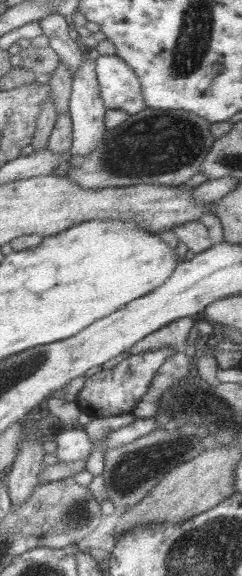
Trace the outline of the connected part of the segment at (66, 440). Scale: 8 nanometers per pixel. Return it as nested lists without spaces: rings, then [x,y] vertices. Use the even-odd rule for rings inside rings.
[[[66,426],[65,430],[58,435],[56,439],[56,444],[58,449],[55,452],[59,461],[61,462],[77,462],[87,458],[90,455],[90,452],[93,450],[93,441],[89,437],[89,433],[84,431],[83,426]]]

